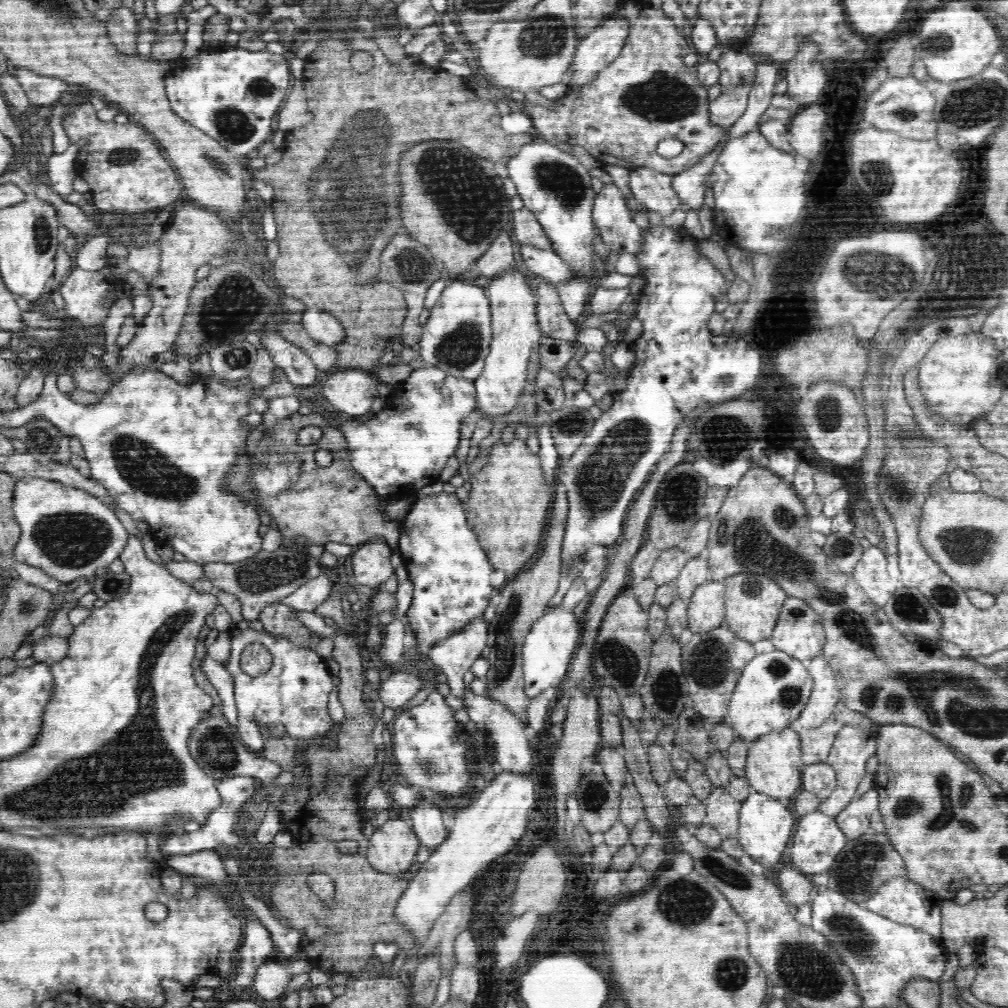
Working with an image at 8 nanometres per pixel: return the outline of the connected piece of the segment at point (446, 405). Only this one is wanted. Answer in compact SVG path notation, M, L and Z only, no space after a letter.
M434 365L412 370L406 378L406 386L402 386L400 396L402 404L396 404L394 408L387 406L382 412L372 416L372 420L358 426L354 422L346 422L342 428L338 428L346 438L352 466L368 484L373 485L380 504L385 505L393 497L414 494L419 488L440 481L440 473L448 460L454 456L459 446L464 444L461 438L462 422L468 416L474 415L479 406L474 381L468 377L445 373Z

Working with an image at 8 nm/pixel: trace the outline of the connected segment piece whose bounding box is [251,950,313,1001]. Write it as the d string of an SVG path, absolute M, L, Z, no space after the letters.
M304 951L301 952L302 954L293 956L291 961L284 965L274 960L267 960L259 966L257 976L251 984L258 996L269 1001L281 998L294 975L310 972L313 966Z

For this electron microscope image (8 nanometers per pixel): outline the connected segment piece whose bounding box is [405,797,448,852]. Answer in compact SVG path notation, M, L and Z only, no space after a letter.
M424 797L417 805L405 811L414 823L413 829L422 845L432 852L442 841L448 837L448 830L443 822L441 808Z

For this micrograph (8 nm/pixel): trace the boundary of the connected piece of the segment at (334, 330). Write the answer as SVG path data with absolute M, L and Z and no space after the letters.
M308 307L302 313L300 323L315 342L332 347L346 340L342 323L332 314L322 312L316 307Z

